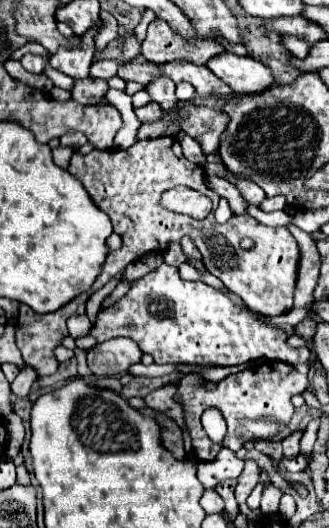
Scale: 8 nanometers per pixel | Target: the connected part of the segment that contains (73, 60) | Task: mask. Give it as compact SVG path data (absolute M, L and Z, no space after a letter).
M93 28L81 36L81 48L61 48L55 56L51 56L49 64L53 70L61 70L71 78L87 78L89 66L95 52L95 36L101 28Z

